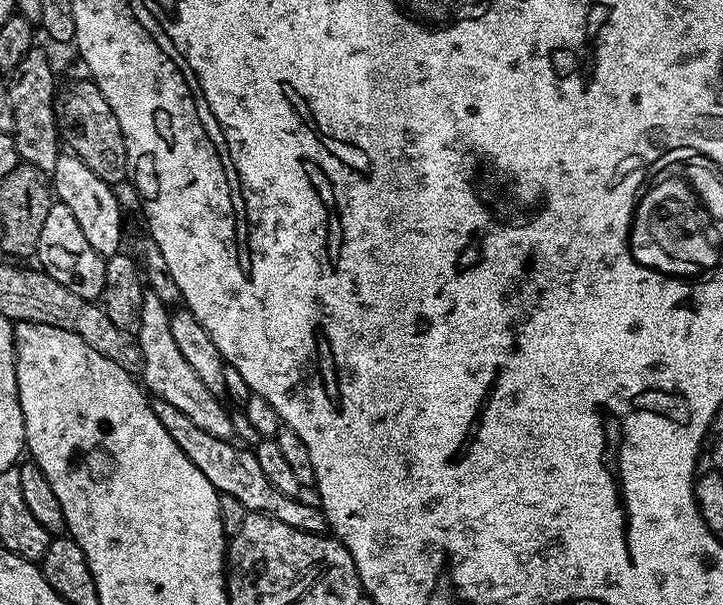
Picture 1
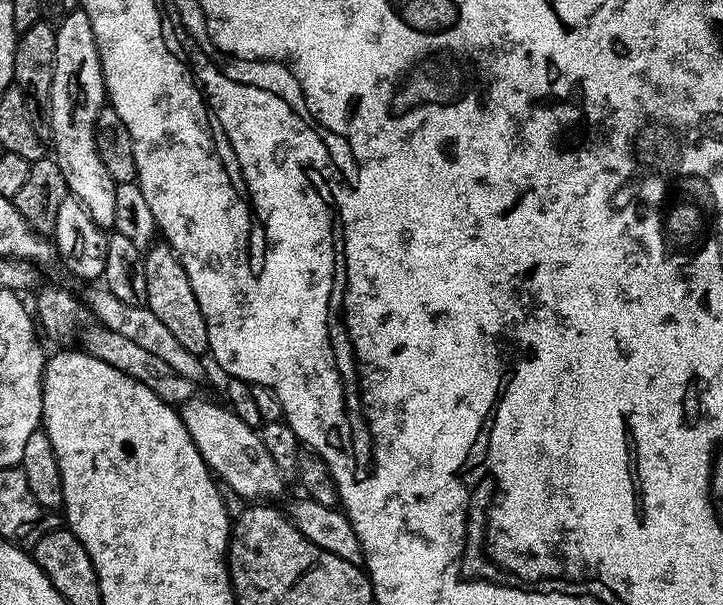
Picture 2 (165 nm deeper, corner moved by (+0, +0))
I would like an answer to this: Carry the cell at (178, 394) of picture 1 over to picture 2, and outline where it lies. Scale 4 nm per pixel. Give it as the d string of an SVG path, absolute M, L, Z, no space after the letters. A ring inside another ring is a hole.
M193 398L178 408L180 423L186 426L188 439L194 442L196 453L202 454L205 469L230 485L245 501L268 502L271 496L282 495L285 477L281 476L278 466L274 466L274 458L270 458L266 446L262 446L259 431L242 422L231 408L220 404Z

